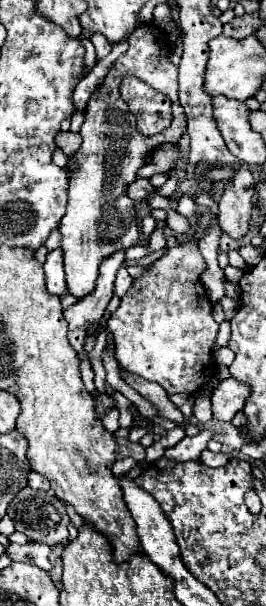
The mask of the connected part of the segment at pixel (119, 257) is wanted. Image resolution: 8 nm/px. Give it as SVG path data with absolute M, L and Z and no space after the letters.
M114 253L112 257L106 257L100 265L100 277L96 281L94 293L78 299L74 305L64 309L64 319L68 321L70 329L86 329L88 333L90 323L94 325L100 323L106 305L114 295L114 279L122 261L124 261L124 253Z

